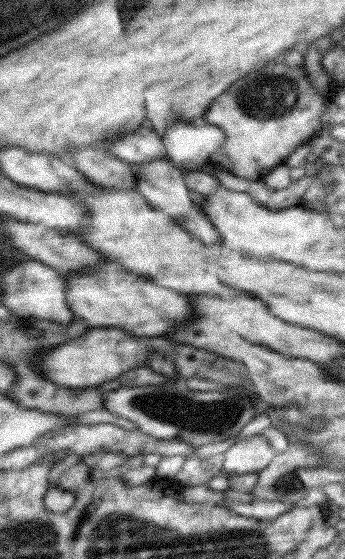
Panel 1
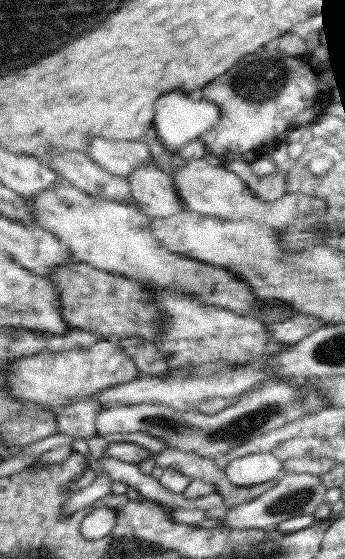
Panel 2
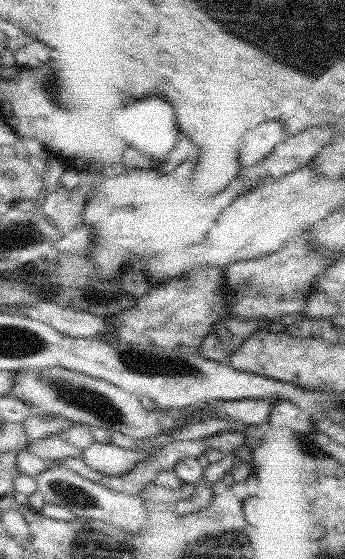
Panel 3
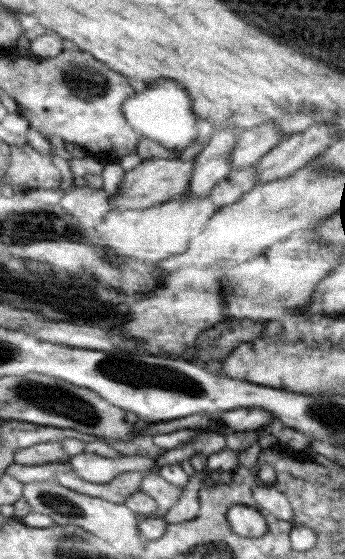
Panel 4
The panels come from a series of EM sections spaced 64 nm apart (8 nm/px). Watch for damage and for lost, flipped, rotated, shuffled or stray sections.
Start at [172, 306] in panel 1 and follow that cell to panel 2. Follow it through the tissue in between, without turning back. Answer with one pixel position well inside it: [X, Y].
[109, 305]

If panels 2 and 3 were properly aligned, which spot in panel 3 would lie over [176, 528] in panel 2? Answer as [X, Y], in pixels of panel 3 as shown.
[183, 519]

